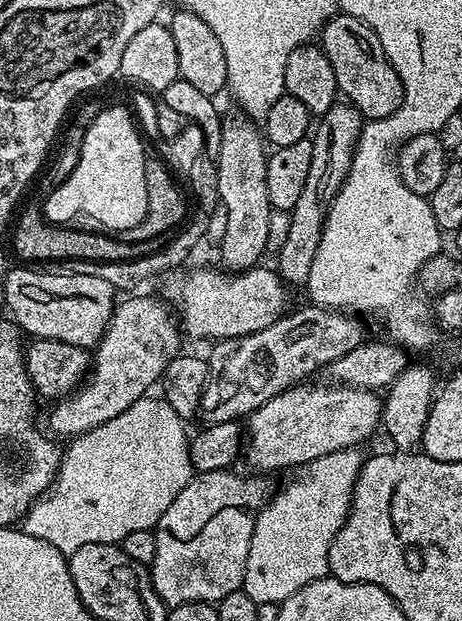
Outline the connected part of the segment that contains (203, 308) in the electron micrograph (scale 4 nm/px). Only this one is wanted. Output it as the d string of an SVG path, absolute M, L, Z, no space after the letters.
M261 264L259 266L252 267L251 270L242 270L239 272L225 272L223 269L220 269L221 271L192 270L189 272L189 274L184 274L185 272L172 272L163 279L162 285L164 285L165 294L163 294L163 297L167 299L167 301L174 307L175 313L178 315L179 325L182 327L183 333L187 335L187 337L189 334L189 336L192 338L212 338L211 340L219 340L222 338L241 338L250 332L262 332L262 328L270 328L270 324L274 324L276 321L278 321L278 319L284 317L286 311L289 309L289 287L286 285L285 281L280 277L279 273L277 273L275 269L267 270L266 266L267 265Z

